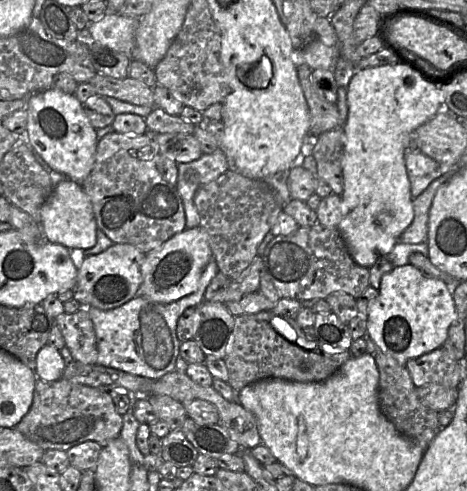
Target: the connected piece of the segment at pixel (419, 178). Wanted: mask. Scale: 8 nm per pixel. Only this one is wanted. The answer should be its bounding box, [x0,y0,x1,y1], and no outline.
[405,152,443,199]

